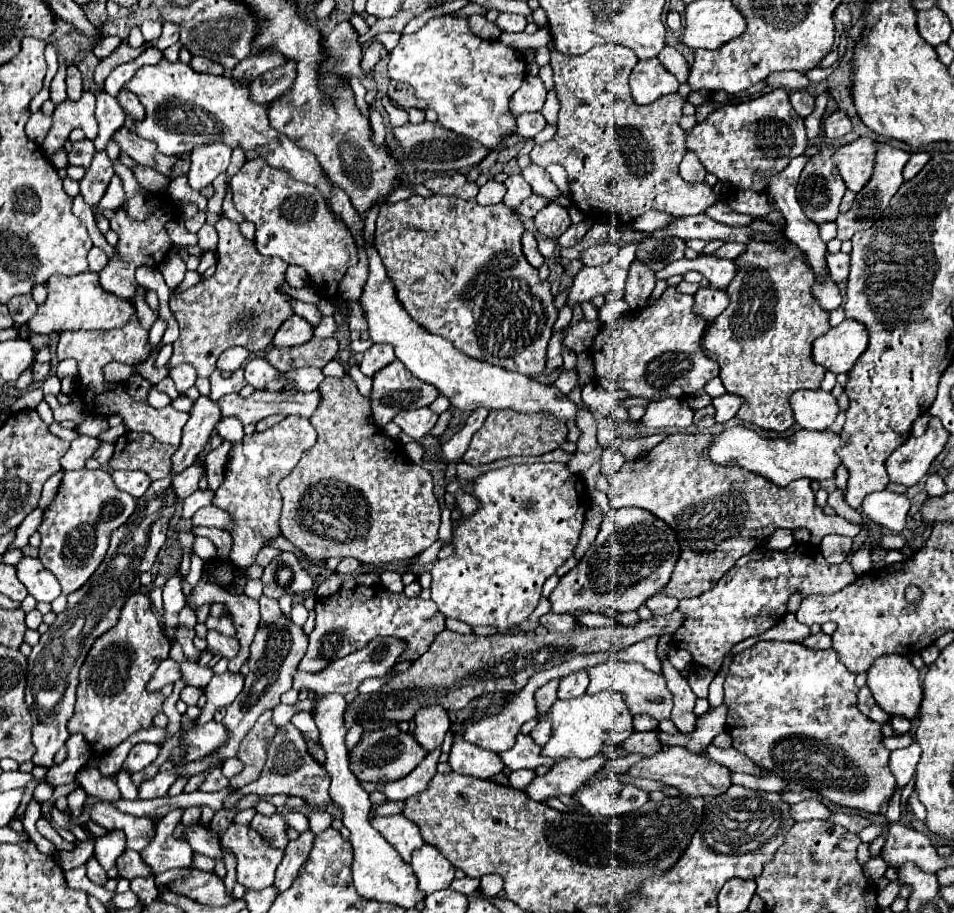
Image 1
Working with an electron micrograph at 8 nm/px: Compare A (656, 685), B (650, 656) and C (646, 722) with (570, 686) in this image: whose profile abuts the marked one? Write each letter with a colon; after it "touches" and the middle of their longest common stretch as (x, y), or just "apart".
A: touches (588, 680)
B: apart
C: apart

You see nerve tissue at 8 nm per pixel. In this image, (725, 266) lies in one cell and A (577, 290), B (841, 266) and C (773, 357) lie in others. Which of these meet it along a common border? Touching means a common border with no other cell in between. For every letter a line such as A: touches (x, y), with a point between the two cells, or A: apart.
A: apart
B: apart
C: touches (735, 274)

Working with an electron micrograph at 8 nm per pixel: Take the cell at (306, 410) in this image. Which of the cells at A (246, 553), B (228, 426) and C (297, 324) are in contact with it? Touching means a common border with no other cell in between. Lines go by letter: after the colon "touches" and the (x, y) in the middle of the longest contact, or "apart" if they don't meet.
A: touches (297, 415)
B: touches (236, 418)
C: apart

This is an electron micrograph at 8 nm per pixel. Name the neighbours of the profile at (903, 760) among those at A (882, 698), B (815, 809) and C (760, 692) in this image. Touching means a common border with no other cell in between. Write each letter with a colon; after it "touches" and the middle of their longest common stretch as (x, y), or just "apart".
A: apart
B: apart
C: touches (891, 770)

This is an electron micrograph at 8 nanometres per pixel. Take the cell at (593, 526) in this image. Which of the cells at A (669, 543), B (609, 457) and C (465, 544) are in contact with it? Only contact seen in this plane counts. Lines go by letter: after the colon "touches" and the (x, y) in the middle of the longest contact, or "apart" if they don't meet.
A: touches (594, 539)
B: apart
C: touches (580, 534)

